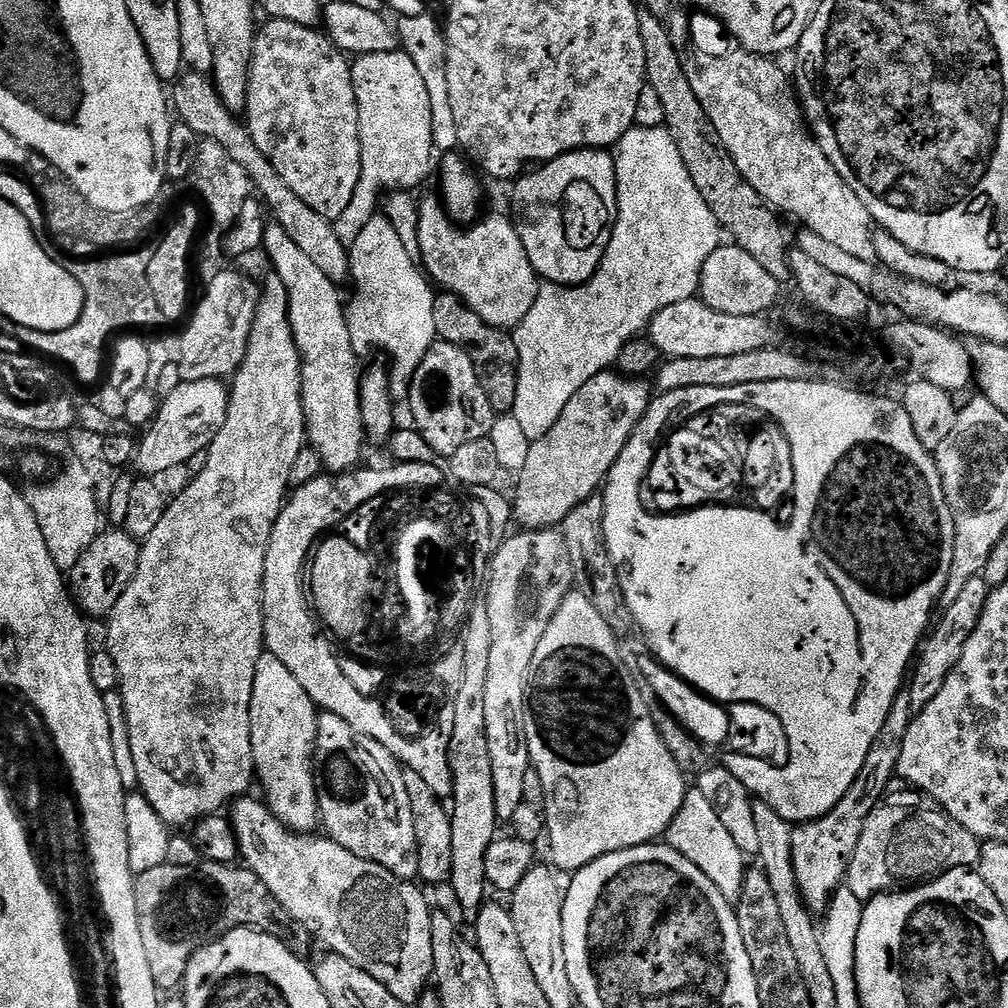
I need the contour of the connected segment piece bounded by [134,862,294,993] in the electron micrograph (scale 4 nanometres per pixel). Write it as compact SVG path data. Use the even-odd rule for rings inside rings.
M200 862L196 867L172 863L154 866L146 874L135 877L134 902L138 910L138 930L142 930L142 946L146 946L146 962L150 962L150 974L161 993L171 988L179 989L188 976L188 963L199 948L225 936L235 928L254 928L269 932L271 936L283 937L284 932L294 928L292 915L266 890L266 882L258 878L247 866L236 864L213 864Z

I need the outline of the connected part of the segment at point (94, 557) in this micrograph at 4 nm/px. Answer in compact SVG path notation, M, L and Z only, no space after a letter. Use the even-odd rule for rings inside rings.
M104 530L88 547L86 554L82 554L82 558L78 558L78 562L70 573L70 592L75 603L89 617L91 617L90 615L100 616L100 618L107 617L108 613L112 611L114 602L118 602L118 598L122 598L126 586L136 573L136 567L140 561L140 549L141 545L129 532Z

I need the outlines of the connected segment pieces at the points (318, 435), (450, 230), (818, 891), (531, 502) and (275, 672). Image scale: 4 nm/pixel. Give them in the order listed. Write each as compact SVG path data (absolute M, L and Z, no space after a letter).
M272 222L265 227L262 252L268 255L274 275L282 278L290 302L290 326L294 330L294 338L300 351L302 402L304 403L307 443L320 455L325 469L329 473L351 472L361 463L360 455L364 452L366 437L360 409L361 375L358 373L358 368L356 372L358 348L350 338L346 304L345 301L340 301L341 289L333 280L326 278L326 274L322 274L322 270L318 270L318 266L314 266L314 261L298 247L298 242L294 242L294 238L290 238L290 234L286 234L286 230L282 230L280 224Z
M439 195L421 199L418 208L421 265L437 285L441 284L443 291L453 292L482 322L515 330L522 318L530 314L540 284L515 223L509 217L507 220L504 216L486 216L471 226L457 226Z
M902 690L894 698L894 706L890 706L890 714L886 718L886 726L882 726L882 736L879 736L874 742L874 746L862 766L860 777L856 779L854 786L850 786L850 790L846 790L842 802L838 802L838 806L834 810L827 812L822 818L807 820L806 823L793 827L792 853L794 854L794 874L798 874L798 886L800 887L804 903L812 909L813 913L823 914L827 912L832 896L837 888L845 883L848 867L854 858L854 850L858 850L858 842L862 838L862 826L866 826L866 818L870 814L870 810L874 810L874 806L879 804L885 793L889 791L890 785L888 783L891 782L892 776L894 780L896 763L900 757L900 747L904 741L906 730L912 724L913 715L910 694L907 690Z
M605 370L598 373L570 402L566 402L566 410L550 426L550 430L540 440L533 440L529 446L526 464L518 471L520 481L516 484L514 495L514 520L521 529L555 529L563 524L572 510L586 499L601 491L608 479L608 472L614 462L622 454L626 442L634 434L638 422L646 414L649 404L654 399L653 389L648 389L649 381L644 378L633 378L616 370Z
M265 651L258 658L258 670L254 670L254 690L250 698L250 730L252 731L252 753L256 763L255 775L258 784L264 787L262 793L268 809L277 816L289 830L312 834L317 831L320 819L318 802L318 776L314 771L314 753L316 750L316 704L302 690L302 682L282 666L282 662L273 652Z

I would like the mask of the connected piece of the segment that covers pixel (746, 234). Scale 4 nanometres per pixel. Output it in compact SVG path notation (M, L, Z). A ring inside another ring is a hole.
M653 15L640 21L643 53L646 54L649 87L654 88L663 104L664 126L678 146L683 162L690 171L694 186L710 207L721 229L733 237L733 243L746 250L760 267L767 270L779 284L791 279L788 254L790 244L786 242L784 230L778 220L779 215L748 182L734 165L729 152L717 136L717 130L701 106L694 88L690 86L687 67L680 58L679 49L673 44L671 31L666 30L664 22Z

